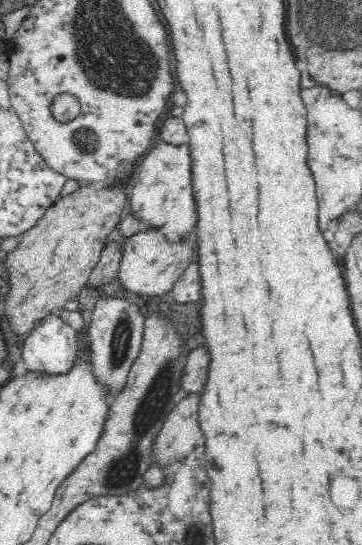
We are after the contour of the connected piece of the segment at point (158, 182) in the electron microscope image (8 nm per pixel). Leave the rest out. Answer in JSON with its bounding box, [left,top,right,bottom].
[130,141,199,239]

